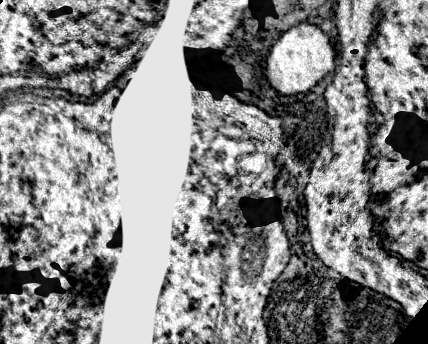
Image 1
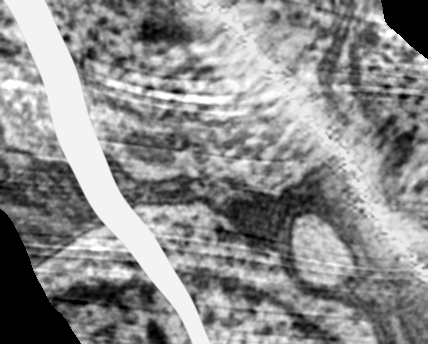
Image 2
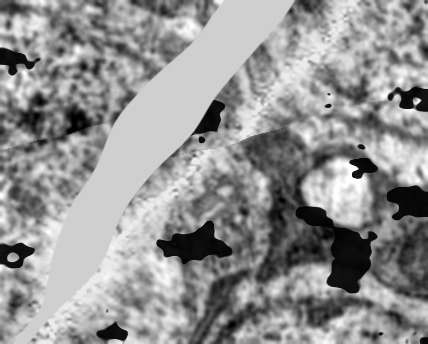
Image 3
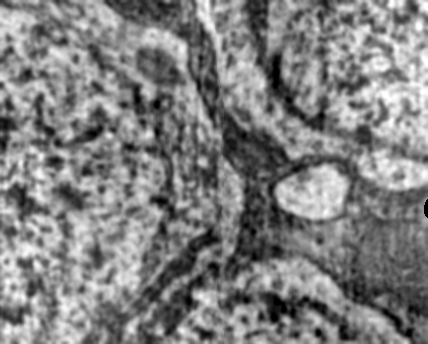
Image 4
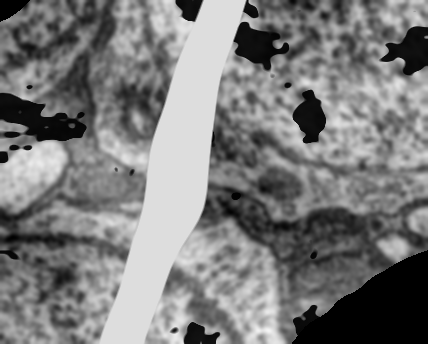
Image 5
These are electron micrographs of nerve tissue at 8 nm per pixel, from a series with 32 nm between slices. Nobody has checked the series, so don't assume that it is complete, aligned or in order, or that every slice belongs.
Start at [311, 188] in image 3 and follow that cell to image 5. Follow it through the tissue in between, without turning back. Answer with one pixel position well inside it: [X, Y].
[23, 177]

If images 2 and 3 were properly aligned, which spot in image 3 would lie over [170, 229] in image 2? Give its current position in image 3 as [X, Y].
[285, 37]

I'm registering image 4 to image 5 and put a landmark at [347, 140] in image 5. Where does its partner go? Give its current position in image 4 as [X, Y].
[62, 73]

